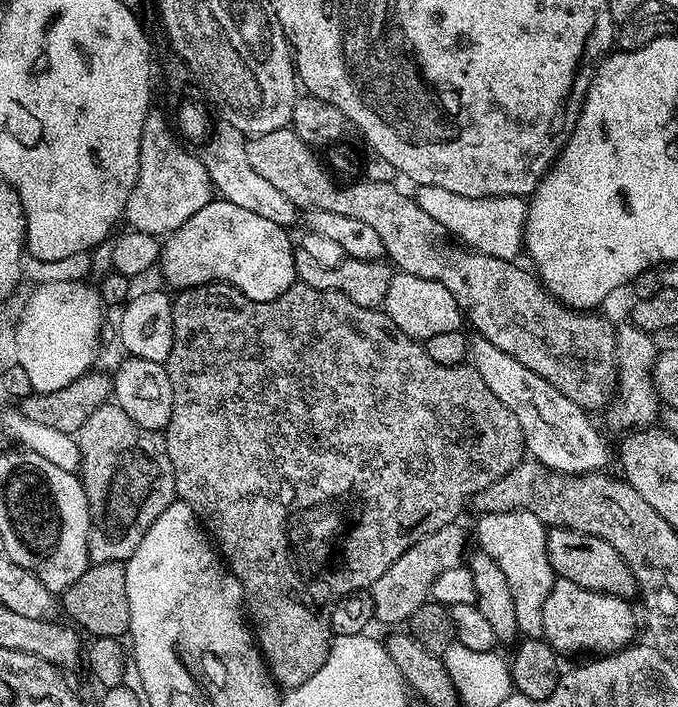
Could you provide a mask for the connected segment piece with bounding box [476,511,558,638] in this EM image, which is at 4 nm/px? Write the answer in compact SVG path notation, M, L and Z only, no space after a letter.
M485 512L476 524L476 540L479 551L490 554L494 562L506 574L510 582L510 594L514 594L514 618L518 618L520 636L524 638L543 637L542 606L546 594L558 579L546 554L548 528L534 514L529 512Z

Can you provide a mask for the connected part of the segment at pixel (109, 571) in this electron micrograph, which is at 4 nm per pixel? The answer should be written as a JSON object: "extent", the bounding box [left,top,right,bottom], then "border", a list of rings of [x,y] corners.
{"extent":[62,560,130,637],"border":[[[119,560],[105,564],[92,564],[62,594],[62,612],[69,616],[77,629],[83,630],[89,637],[123,637],[130,626],[130,598],[126,594],[126,570]]]}

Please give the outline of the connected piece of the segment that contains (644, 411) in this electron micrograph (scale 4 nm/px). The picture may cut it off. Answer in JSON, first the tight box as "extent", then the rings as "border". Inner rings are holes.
{"extent":[606,322,662,430],"border":[[[630,322],[616,324],[616,395],[606,409],[608,420],[616,428],[632,430],[637,426],[652,426],[657,423],[658,415],[662,410],[662,401],[652,381],[652,370],[656,366],[658,347],[654,341],[653,333],[642,330]]]}

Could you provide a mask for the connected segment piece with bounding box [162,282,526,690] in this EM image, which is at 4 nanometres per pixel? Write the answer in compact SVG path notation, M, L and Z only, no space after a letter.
M219 282L200 284L196 288L186 288L175 293L172 301L172 317L174 318L174 342L166 361L170 390L172 391L172 413L170 414L170 422L167 428L163 429L162 435L166 442L166 450L170 454L170 462L174 466L177 497L186 501L194 510L197 520L214 541L224 563L232 569L232 573L238 578L244 591L244 607L254 633L256 646L260 649L264 663L268 665L268 671L272 673L272 679L281 689L297 688L302 686L302 682L306 682L306 678L312 678L322 668L322 664L328 657L330 639L333 635L332 623L328 621L328 612L325 609L329 607L330 602L335 602L342 596L349 596L351 592L371 589L372 584L378 582L378 578L382 578L382 574L386 574L386 570L390 570L390 566L394 566L394 562L398 562L398 558L406 549L417 544L422 538L434 534L434 530L442 530L447 524L457 523L461 519L459 517L460 511L467 506L468 499L470 499L470 504L473 498L479 497L480 493L486 490L486 486L490 486L495 480L502 478L510 470L514 470L525 459L526 449L522 426L518 426L518 418L514 418L512 411L506 406L502 406L502 402L498 402L498 398L494 398L494 394L490 394L490 386L486 386L486 382L482 382L482 378L477 374L475 368L464 364L438 366L438 362L434 362L434 358L430 358L430 354L424 352L423 343L402 334L402 330L398 330L398 326L394 326L394 322L390 322L390 318L383 310L358 306L354 300L341 292L318 290L297 282L290 286L290 290L286 290L286 294L278 294L278 298L274 298L270 302L254 302L243 296L237 288L231 288L229 284Z

